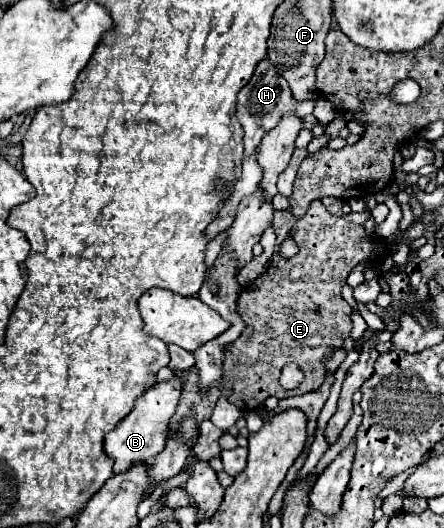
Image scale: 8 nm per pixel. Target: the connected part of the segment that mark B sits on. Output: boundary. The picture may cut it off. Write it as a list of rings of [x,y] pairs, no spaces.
[[[175,375],[171,381],[151,387],[151,391],[147,391],[143,397],[137,399],[133,411],[123,421],[119,421],[119,425],[113,431],[105,435],[103,449],[113,459],[113,473],[125,473],[133,465],[149,463],[155,455],[159,455],[165,449],[167,435],[171,433],[167,423],[179,403],[179,391],[181,391],[179,375]]]

